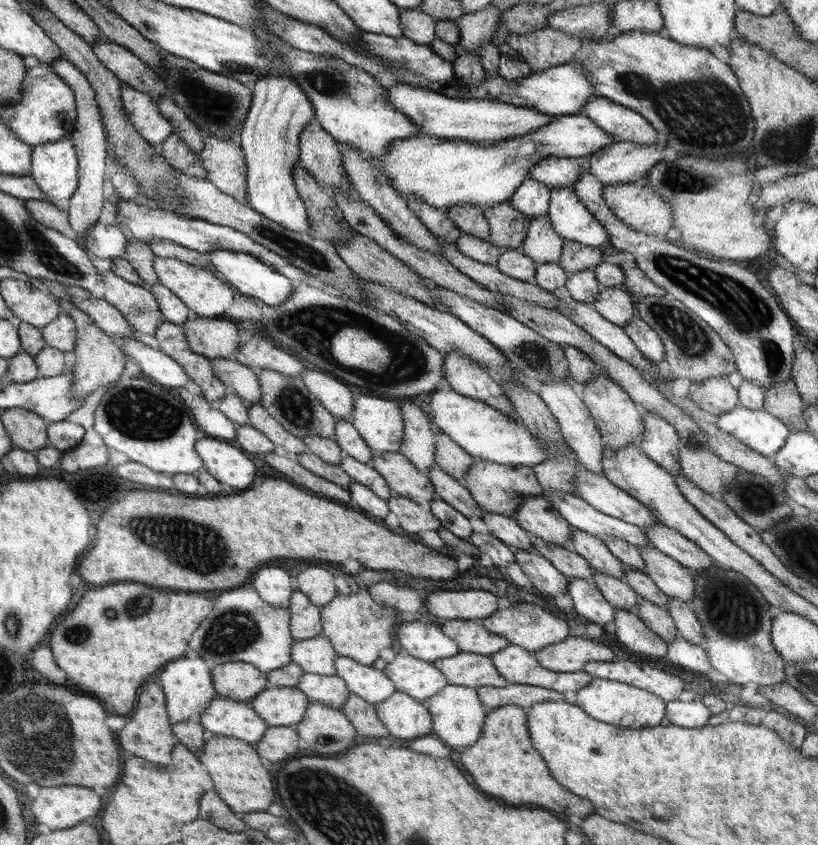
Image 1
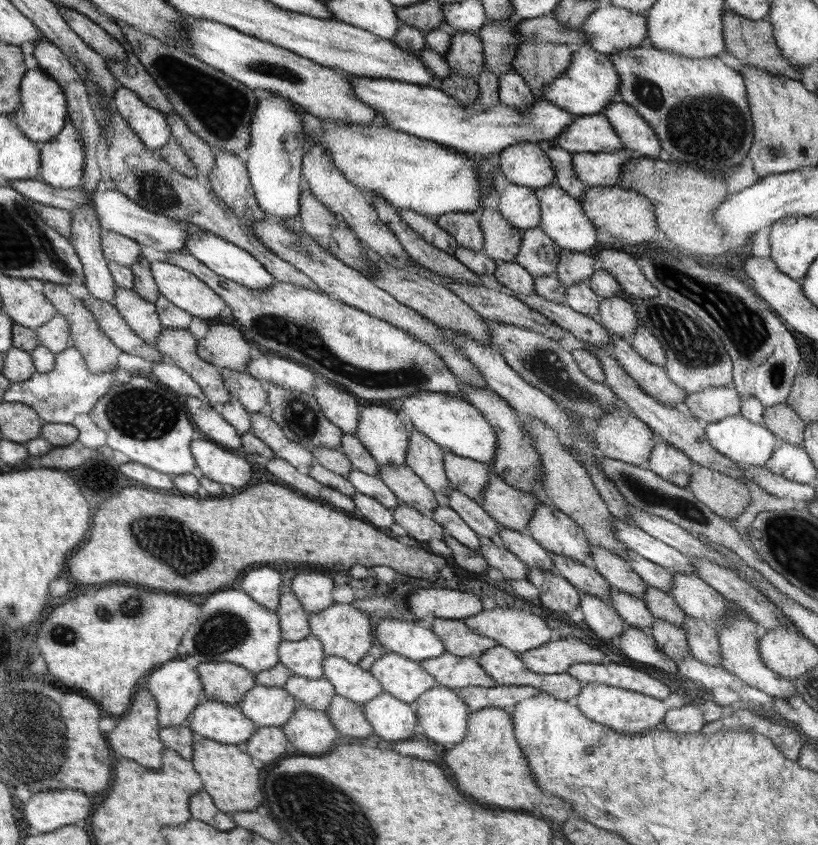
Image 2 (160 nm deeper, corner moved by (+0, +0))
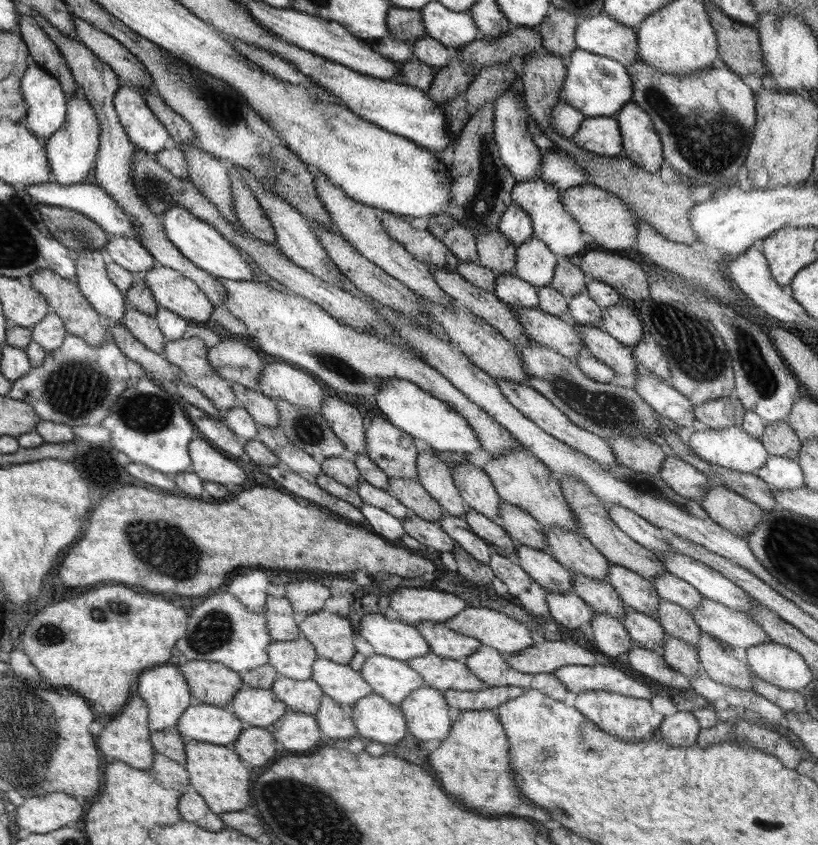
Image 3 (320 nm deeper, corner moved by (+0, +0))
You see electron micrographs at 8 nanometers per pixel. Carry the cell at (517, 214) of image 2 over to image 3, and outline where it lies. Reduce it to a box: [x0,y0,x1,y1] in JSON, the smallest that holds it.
[497,203,534,246]

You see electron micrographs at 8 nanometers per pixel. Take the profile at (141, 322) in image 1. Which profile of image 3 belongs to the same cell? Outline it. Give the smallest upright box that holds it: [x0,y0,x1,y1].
[121,300,168,355]

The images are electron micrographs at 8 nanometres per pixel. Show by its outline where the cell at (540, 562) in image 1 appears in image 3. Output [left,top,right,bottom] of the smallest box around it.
[546,591,594,630]

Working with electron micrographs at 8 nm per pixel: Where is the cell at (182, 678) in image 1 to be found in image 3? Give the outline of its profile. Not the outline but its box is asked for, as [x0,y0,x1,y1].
[137,663,195,732]

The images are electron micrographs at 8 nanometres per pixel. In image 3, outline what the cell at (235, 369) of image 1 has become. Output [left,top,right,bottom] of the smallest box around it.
[234,384,281,427]

